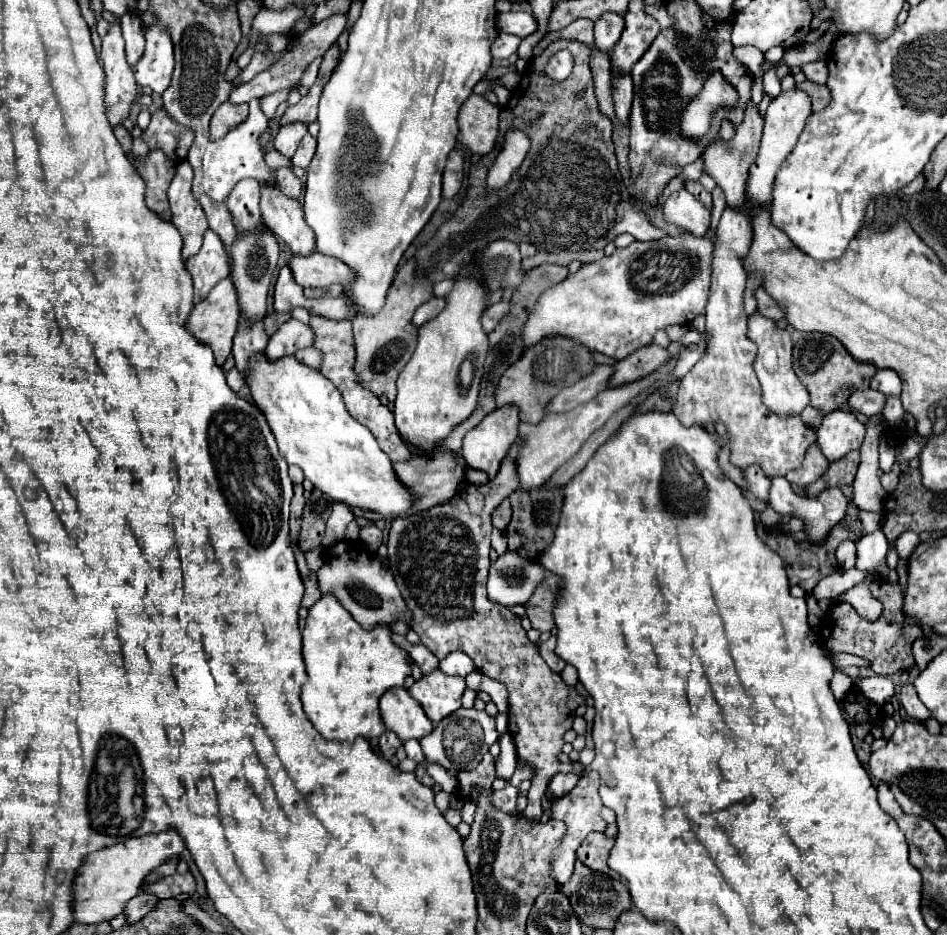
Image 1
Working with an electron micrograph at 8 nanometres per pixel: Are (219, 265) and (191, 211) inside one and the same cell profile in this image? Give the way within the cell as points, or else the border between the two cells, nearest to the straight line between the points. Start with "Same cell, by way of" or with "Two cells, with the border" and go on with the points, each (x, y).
Two cells, with the border (184, 261), (199, 253), (203, 245), (205, 232), (209, 229)

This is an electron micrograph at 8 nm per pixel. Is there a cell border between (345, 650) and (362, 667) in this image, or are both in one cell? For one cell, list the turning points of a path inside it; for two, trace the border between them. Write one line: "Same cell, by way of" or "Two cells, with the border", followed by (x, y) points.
Same cell, by way of (356, 655)

